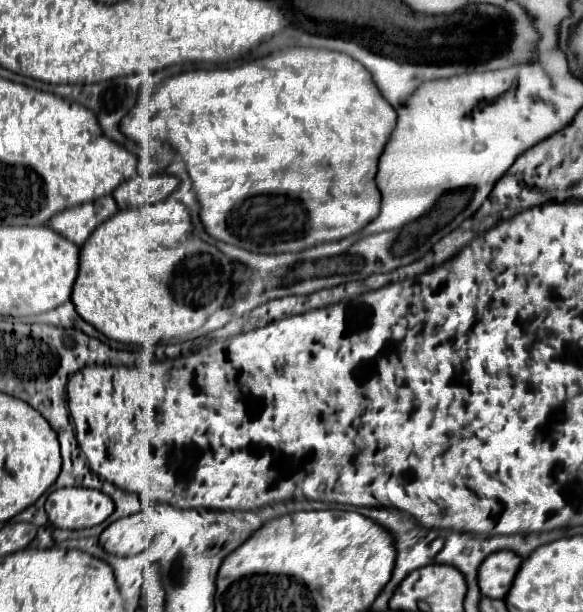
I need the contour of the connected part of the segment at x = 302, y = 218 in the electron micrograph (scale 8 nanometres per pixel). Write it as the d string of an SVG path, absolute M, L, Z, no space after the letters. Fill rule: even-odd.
M296 46L230 70L192 70L176 74L164 80L152 94L140 94L138 104L120 122L120 130L138 144L148 144L158 138L170 144L180 154L194 182L198 202L202 206L200 220L212 238L234 244L250 252L302 252L324 242L334 242L358 234L366 224L370 224L380 214L380 192L376 188L374 176L378 158L396 126L396 120L398 120L396 110L388 104L388 100L384 100L384 96L372 82L372 74L360 62L332 50Z

